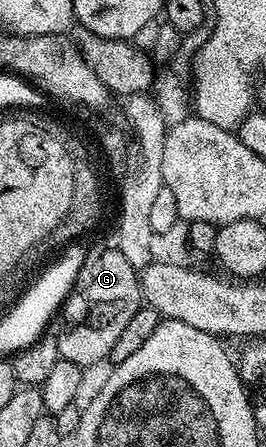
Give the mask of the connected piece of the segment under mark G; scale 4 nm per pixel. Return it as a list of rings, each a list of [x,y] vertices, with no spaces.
[[[93,245],[86,255],[74,285],[75,296],[65,299],[58,314],[60,330],[55,331],[60,356],[81,368],[89,368],[102,360],[104,362],[115,341],[142,307],[138,272],[115,245],[102,245]]]

